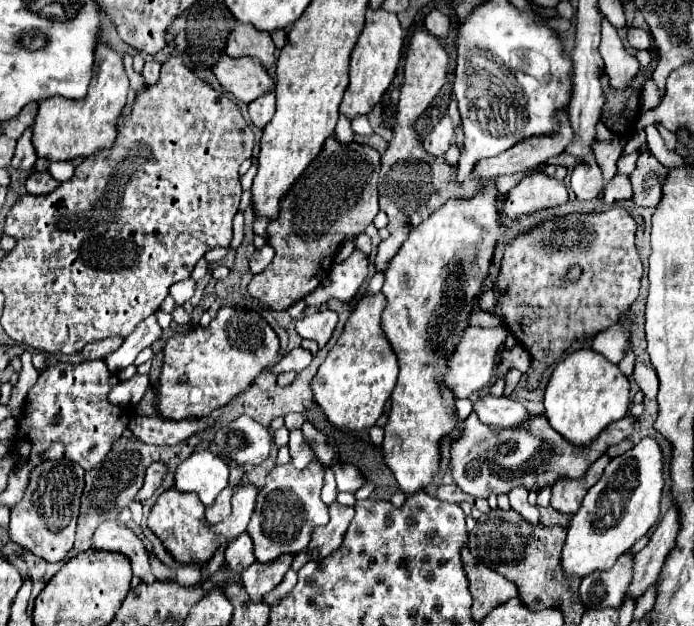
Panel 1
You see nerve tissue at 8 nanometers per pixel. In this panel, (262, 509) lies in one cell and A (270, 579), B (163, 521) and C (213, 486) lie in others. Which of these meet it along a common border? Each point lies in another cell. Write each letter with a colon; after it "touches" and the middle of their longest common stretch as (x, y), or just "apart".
A: touches (274, 559)
B: touches (253, 511)
C: apart

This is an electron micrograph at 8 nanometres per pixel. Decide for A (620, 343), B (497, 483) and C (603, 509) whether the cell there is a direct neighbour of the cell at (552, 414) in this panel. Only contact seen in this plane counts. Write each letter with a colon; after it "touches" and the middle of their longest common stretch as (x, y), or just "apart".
A: touches (603, 355)
B: touches (578, 443)
C: apart

